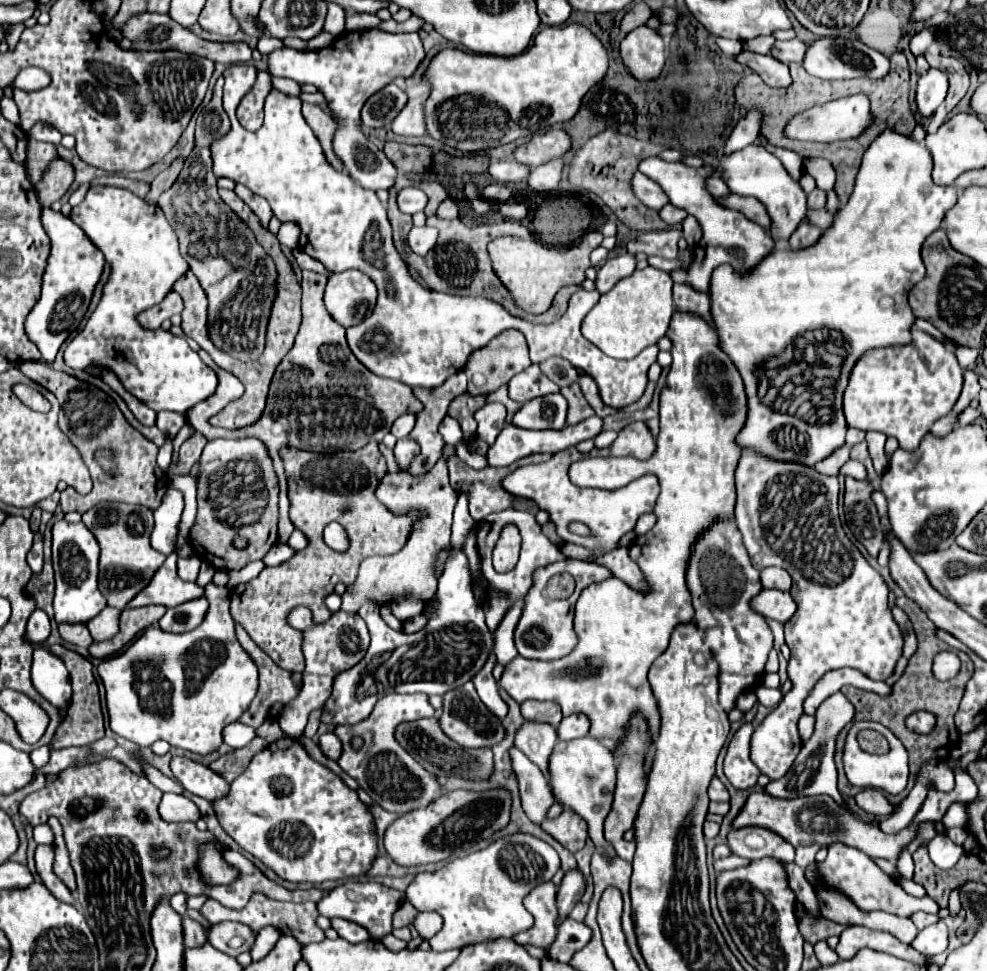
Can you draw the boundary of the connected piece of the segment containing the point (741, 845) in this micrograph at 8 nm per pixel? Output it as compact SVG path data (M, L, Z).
M745 827L729 832L729 848L733 854L759 860L765 856L773 856L785 862L795 860L795 848L789 846L779 834L773 834L771 830L761 827Z

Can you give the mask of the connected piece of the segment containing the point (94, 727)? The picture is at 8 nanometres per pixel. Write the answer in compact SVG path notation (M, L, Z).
M59 644L49 646L51 654L57 654L57 658L61 658L69 670L69 678L72 685L72 698L67 708L67 716L61 722L61 726L57 728L49 748L51 750L59 750L59 748L67 748L67 746L87 746L93 744L97 740L101 740L105 736L105 728L103 728L103 714L101 714L101 704L99 704L99 692L97 692L97 682L93 676L93 664L79 656L77 652L71 652Z

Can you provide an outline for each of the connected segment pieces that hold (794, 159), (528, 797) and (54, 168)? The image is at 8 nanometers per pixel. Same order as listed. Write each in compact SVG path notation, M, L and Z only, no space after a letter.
M765 140L765 148L771 152L771 154L775 154L781 162L783 162L783 166L787 168L787 172L795 178L795 180L799 180L801 178L801 170L803 170L803 164L799 164L801 162L801 158L799 158L799 154L785 150L785 148L777 148L777 146L771 146L767 140Z
M513 748L511 760L513 760L513 770L517 774L517 780L519 780L523 810L531 822L541 824L555 802L553 792L549 790L549 782L543 776L543 772L521 750Z
M55 158L53 162L49 162L47 170L43 172L41 182L35 186L39 202L45 208L49 208L53 202L63 198L63 194L69 190L73 180L75 180L75 170L71 162L63 158Z

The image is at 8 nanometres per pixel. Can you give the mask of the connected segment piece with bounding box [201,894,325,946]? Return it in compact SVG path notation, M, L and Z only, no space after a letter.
M255 894L249 904L241 910L231 910L231 908L223 908L221 904L217 904L215 900L207 900L205 906L201 908L201 914L211 922L223 922L223 920L235 920L241 924L251 926L253 930L261 930L263 926L275 926L277 930L281 930L283 934L289 932L293 934L293 938L297 938L297 942L301 942L303 946L311 944L311 942L321 942L325 940L325 932L317 926L317 904L315 902L305 902L305 904L293 904L293 902L277 902L277 900L269 900L263 894Z

